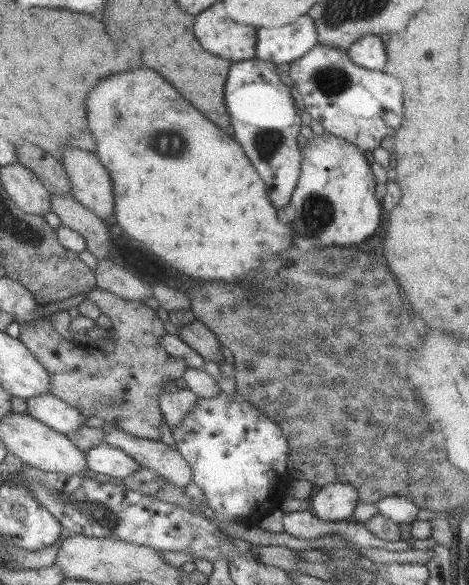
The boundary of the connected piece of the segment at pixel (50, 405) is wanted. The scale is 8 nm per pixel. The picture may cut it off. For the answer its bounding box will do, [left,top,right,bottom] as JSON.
[25,392,85,436]

